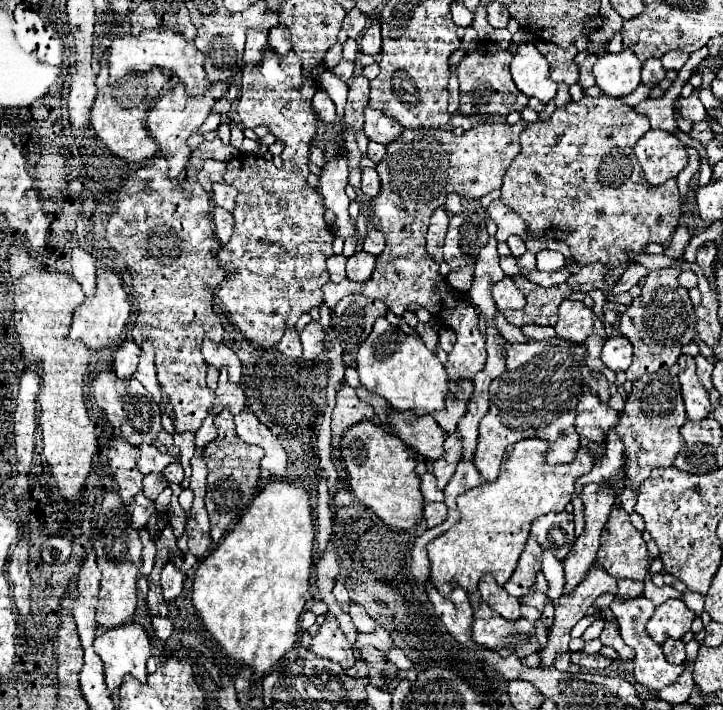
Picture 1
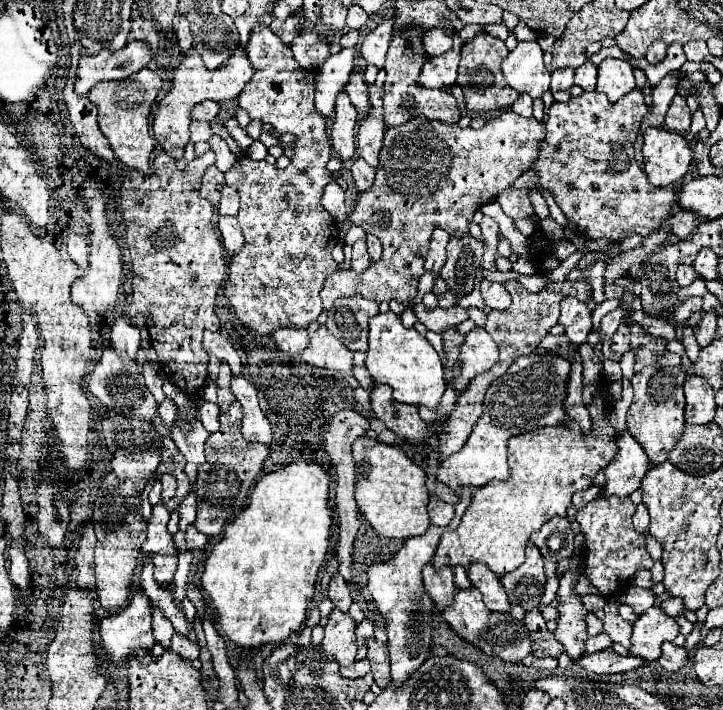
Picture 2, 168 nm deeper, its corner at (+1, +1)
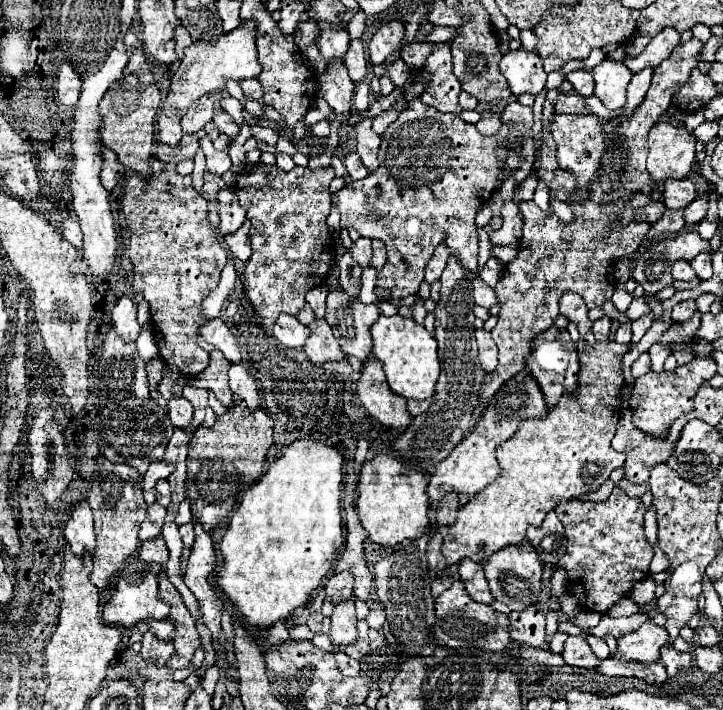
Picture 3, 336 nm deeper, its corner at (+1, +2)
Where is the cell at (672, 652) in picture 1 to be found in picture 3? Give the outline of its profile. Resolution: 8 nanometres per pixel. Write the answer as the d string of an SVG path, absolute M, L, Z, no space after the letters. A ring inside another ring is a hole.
M663 646L659 660L667 668L667 676L677 676L691 666L691 654L689 652L677 652L673 646Z

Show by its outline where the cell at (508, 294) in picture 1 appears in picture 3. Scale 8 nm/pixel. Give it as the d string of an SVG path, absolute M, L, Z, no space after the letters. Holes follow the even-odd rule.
M481 278L473 280L473 298L475 298L475 304L479 304L483 308L493 308L499 302L495 298L495 290L489 288Z

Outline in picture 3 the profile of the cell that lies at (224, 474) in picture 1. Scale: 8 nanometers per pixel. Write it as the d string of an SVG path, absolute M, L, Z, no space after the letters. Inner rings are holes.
M241 400L223 416L217 416L213 428L199 426L195 430L189 442L185 490L193 516L207 532L225 522L239 504L243 492L263 476L265 454L273 444L273 426L273 420L265 412L249 412Z

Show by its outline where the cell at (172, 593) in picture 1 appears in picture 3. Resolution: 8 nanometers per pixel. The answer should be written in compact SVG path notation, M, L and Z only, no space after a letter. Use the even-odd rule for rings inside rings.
M163 536L149 540L149 542L143 542L139 548L139 558L147 564L157 564L163 570L167 566L167 560L169 560L169 550L165 546Z

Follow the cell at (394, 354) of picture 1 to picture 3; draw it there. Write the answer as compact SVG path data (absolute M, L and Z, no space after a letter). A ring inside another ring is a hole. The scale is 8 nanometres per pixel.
M379 316L379 320L371 326L373 336L373 356L383 364L389 388L403 398L425 400L435 394L435 384L439 378L439 358L437 358L437 342L435 338L413 318L395 316Z

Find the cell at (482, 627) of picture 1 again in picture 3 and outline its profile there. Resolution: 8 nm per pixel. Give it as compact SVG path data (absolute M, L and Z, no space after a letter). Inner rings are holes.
M461 580L453 582L451 588L447 588L443 594L435 598L435 614L437 622L433 626L433 634L437 644L459 648L459 646L471 646L485 652L501 652L509 646L509 616L493 610L489 604L475 602Z

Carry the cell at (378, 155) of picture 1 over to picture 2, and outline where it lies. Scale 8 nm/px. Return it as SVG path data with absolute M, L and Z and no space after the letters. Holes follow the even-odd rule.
M369 85L369 113L361 119L357 131L357 155L363 157L371 167L377 167L377 155L381 151L385 123L383 123L383 89Z

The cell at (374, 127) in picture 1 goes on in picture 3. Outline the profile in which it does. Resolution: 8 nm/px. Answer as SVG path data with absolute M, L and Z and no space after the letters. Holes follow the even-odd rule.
M351 40L347 56L345 56L345 66L349 70L349 76L353 82L361 82L367 74L367 60L365 60L365 52L363 52L363 44L361 40Z

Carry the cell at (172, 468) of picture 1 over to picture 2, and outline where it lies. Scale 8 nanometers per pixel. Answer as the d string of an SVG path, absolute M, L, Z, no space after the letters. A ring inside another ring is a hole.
M161 475L161 487L163 487L163 491L161 491L161 503L173 499L175 489L177 489L175 477L173 477L173 475Z

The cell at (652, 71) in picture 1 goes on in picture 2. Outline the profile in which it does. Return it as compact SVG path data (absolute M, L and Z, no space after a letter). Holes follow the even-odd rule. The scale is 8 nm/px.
M659 39L659 41L653 41L653 43L649 45L645 59L647 59L647 63L657 65L657 63L661 63L661 61L665 59L665 55L667 55L667 43Z

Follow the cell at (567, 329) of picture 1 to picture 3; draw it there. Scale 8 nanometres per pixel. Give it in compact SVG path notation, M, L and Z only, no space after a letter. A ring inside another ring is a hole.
M567 292L563 294L563 298L559 300L559 312L573 324L577 324L579 332L581 332L581 338L587 340L589 344L595 342L595 336L591 332L591 320L587 318L587 306L583 302L583 298L579 294L573 294L573 292Z

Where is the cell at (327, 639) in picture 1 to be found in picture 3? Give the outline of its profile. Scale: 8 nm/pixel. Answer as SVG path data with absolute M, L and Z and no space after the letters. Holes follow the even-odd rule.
M353 600L341 602L335 606L331 614L331 644L343 646L343 644L353 644L357 640L357 616L355 616L355 606Z

